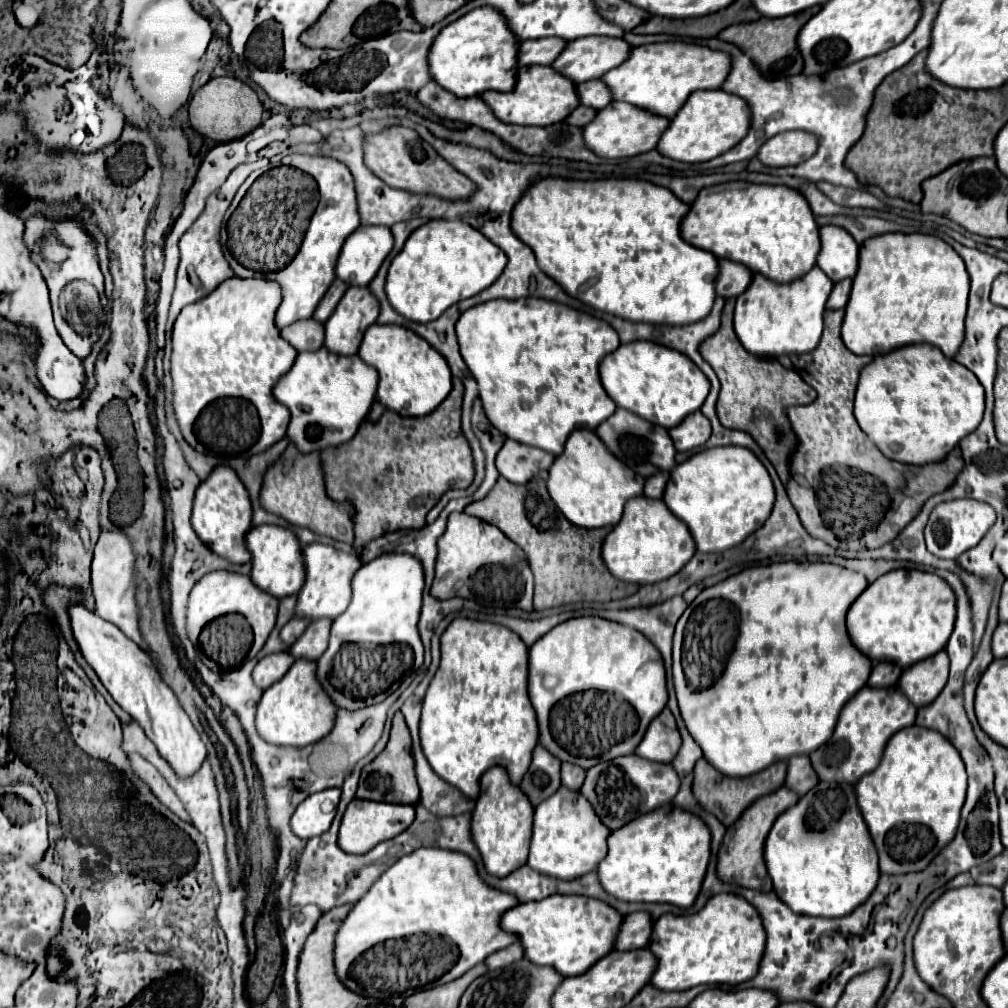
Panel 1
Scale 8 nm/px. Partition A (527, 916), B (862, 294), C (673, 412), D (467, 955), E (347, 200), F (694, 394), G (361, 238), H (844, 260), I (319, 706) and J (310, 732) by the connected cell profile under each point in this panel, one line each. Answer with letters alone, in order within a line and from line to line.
A
B
C F
D
E
G
H
I J

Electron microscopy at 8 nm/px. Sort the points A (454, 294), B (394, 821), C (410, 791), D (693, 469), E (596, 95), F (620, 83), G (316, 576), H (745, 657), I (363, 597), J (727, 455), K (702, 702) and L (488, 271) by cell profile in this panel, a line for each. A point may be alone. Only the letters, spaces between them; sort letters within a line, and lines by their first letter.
A L
B
C
D J
E
F
G
H K
I

